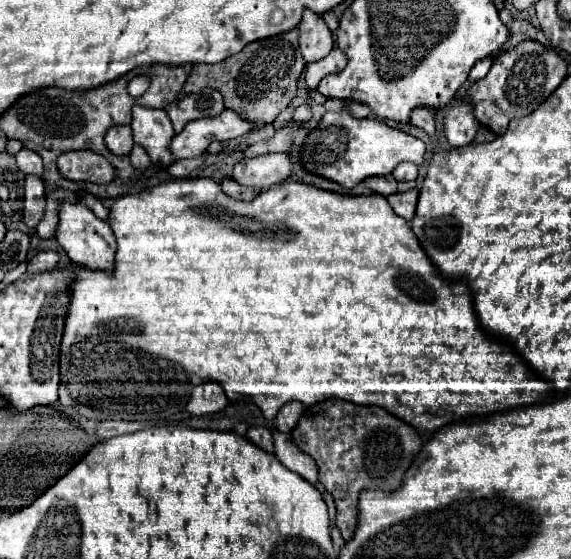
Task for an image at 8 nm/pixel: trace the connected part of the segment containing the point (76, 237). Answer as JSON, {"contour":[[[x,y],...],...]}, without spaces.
{"contour":[[[80,202],[60,204],[60,226],[58,226],[56,240],[70,256],[70,262],[80,262],[80,266],[112,272],[114,254],[116,254],[116,238],[112,234],[112,228],[108,226],[108,222],[96,218],[94,212],[90,212],[90,208],[86,208],[84,204]]]}

